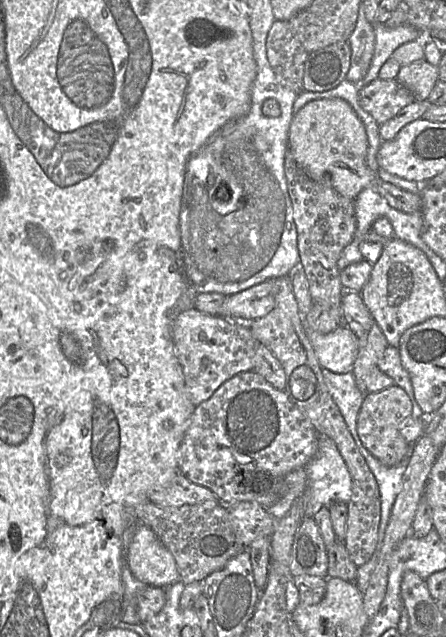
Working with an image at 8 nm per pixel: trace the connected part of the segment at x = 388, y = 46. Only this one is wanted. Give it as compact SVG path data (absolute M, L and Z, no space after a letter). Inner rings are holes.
M375 24L375 48L369 69L358 86L364 86L378 78L384 63L392 57L393 52L401 45L417 40L419 30L410 25L388 27L385 24Z

